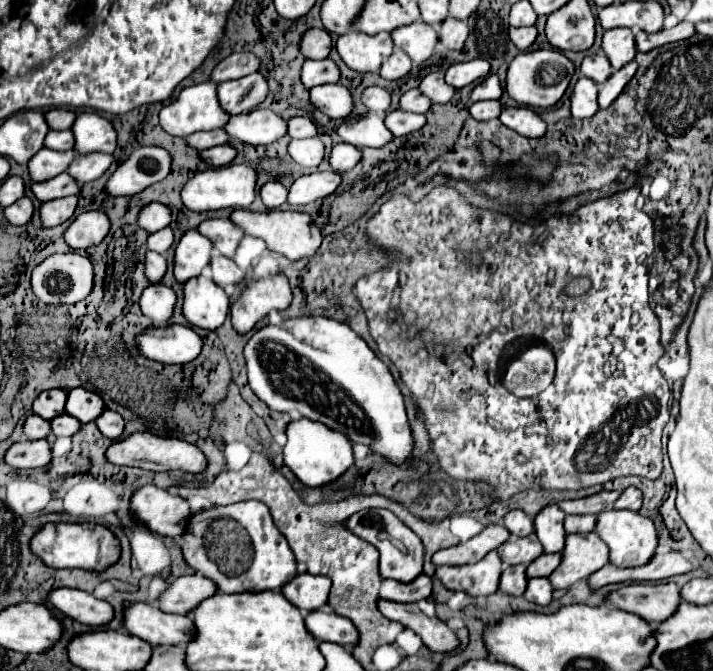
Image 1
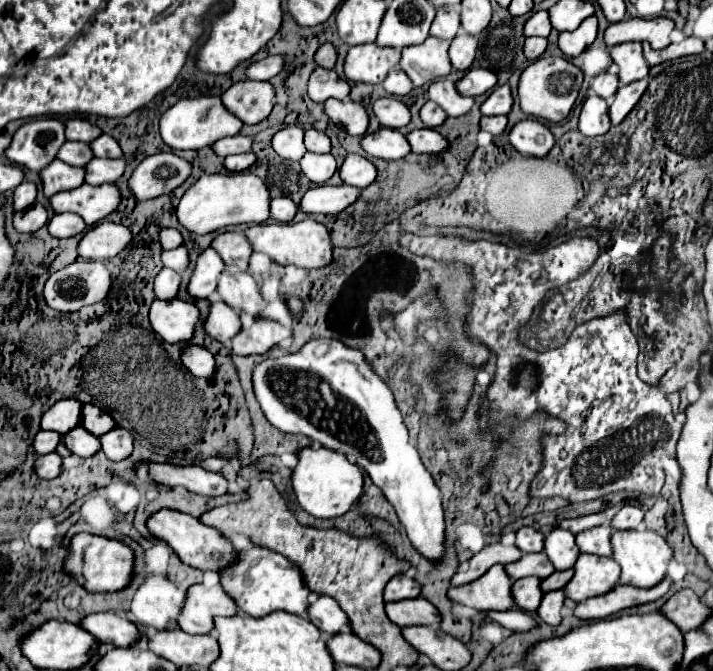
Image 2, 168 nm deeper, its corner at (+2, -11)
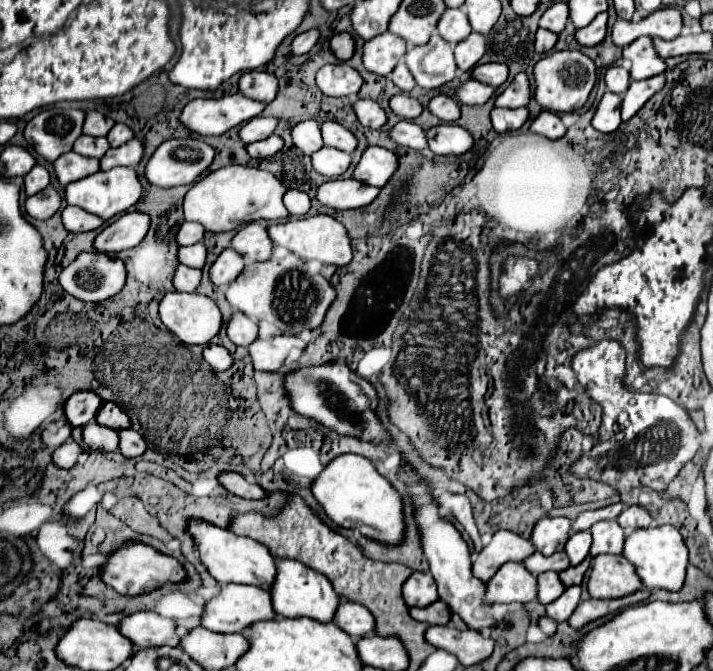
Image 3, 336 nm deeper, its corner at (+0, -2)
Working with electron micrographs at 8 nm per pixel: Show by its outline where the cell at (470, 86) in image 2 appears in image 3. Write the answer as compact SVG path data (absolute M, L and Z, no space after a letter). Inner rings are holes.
M478 64L474 70L472 70L472 78L478 80L478 82L484 82L484 84L490 84L494 88L498 88L500 84L506 82L508 78L508 66L506 64Z

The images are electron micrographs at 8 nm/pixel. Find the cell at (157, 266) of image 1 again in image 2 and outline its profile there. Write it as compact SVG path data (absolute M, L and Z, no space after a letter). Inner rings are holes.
M162 269L160 275L156 277L156 283L154 283L154 291L156 291L156 297L158 299L176 299L178 295L178 289L180 289L180 273L172 271L172 269Z

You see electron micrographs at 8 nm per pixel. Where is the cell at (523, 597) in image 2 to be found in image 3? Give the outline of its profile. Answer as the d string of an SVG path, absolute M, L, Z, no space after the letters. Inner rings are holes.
M542 572L538 576L538 600L542 604L554 602L566 588L562 586L560 578L556 572Z

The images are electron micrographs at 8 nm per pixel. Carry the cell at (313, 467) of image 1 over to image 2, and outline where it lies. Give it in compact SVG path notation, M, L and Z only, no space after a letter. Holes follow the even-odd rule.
M308 447L298 453L298 467L292 475L292 485L298 497L298 503L304 511L318 519L336 519L352 509L352 505L364 493L364 473L358 465L350 463L344 455L324 449Z

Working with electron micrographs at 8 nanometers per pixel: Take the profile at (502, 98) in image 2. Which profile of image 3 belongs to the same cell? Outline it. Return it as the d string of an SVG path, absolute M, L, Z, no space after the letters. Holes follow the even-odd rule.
M524 72L516 74L514 80L504 88L504 92L500 92L494 100L496 106L502 106L502 108L520 108L520 106L526 106L530 100L530 84L528 84L528 78Z

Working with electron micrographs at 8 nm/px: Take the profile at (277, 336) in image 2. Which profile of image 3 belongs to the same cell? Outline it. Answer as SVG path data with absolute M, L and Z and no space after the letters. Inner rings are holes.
M280 334L280 336L274 336L270 340L258 336L248 346L248 352L250 352L252 364L256 370L270 370L272 372L272 370L278 370L282 366L282 362L286 360L286 356L292 348L304 350L306 342L300 340L298 336L292 336L292 334Z

